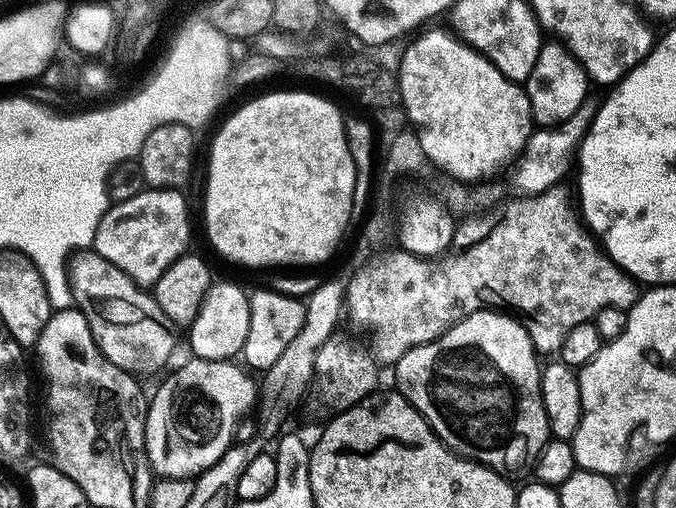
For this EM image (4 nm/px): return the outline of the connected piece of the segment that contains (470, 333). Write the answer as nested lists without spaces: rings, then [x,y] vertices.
[[[481,310],[463,316],[437,340],[406,350],[394,365],[395,387],[420,411],[422,418],[426,418],[447,448],[495,472],[513,474],[527,464],[528,467],[535,465],[538,454],[550,439],[540,385],[542,364],[536,359],[537,350],[520,321],[503,310]]]

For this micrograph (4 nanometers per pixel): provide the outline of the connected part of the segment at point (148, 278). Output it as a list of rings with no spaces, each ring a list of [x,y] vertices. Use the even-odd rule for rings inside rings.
[[[148,188],[134,198],[113,203],[98,226],[94,250],[99,256],[106,258],[106,262],[114,262],[114,266],[118,266],[118,270],[125,272],[135,284],[156,285],[158,278],[166,274],[169,266],[189,251],[188,239],[192,236],[192,220],[188,217],[188,204],[184,201],[184,194],[175,188]]]

